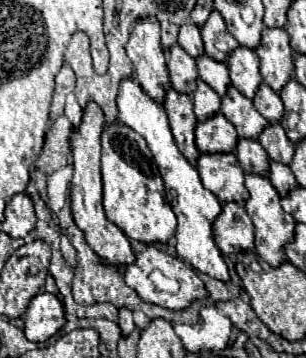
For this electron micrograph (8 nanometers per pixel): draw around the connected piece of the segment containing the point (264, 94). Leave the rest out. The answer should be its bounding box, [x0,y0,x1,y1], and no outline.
[255,82,283,122]

